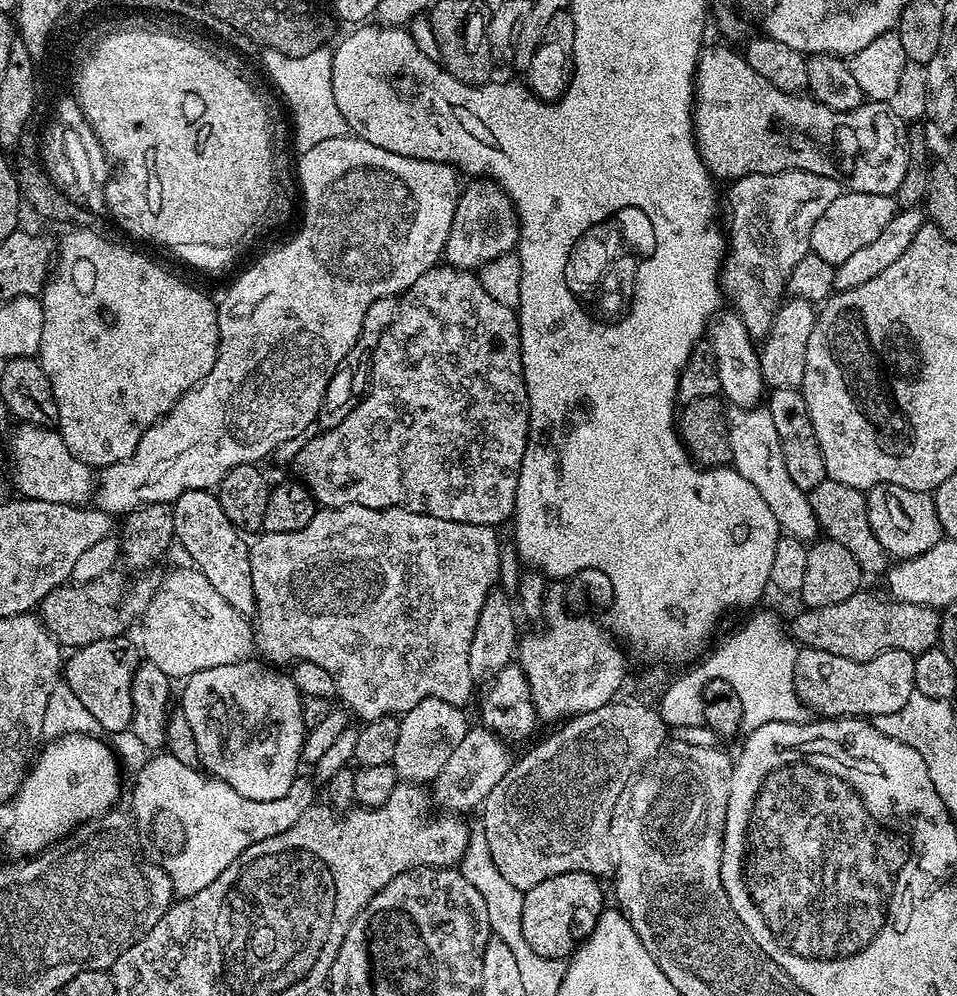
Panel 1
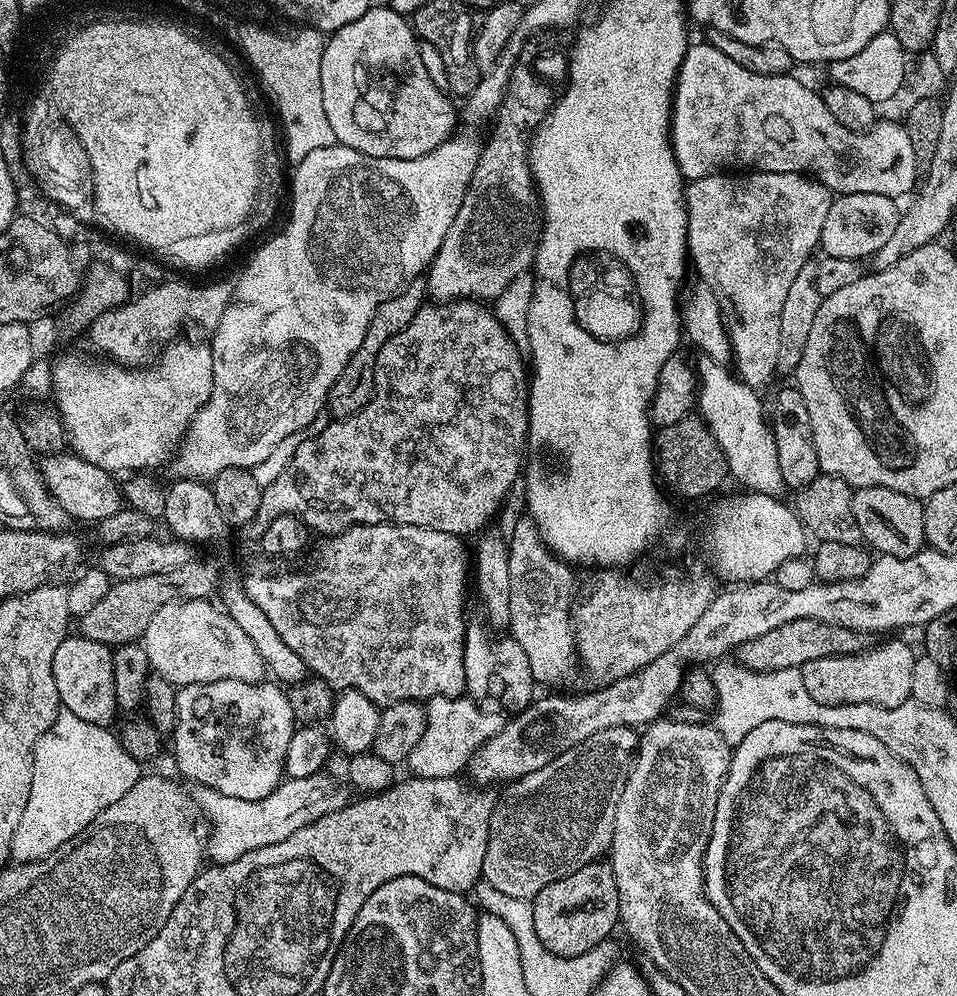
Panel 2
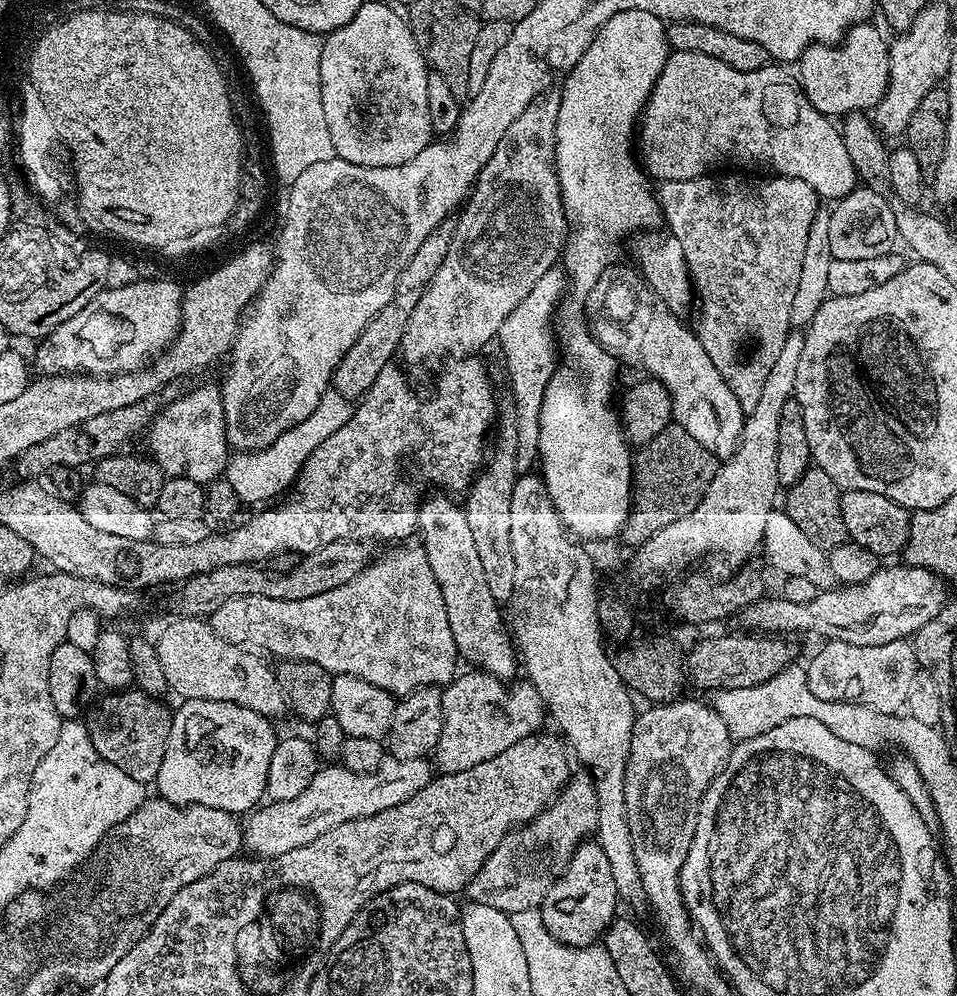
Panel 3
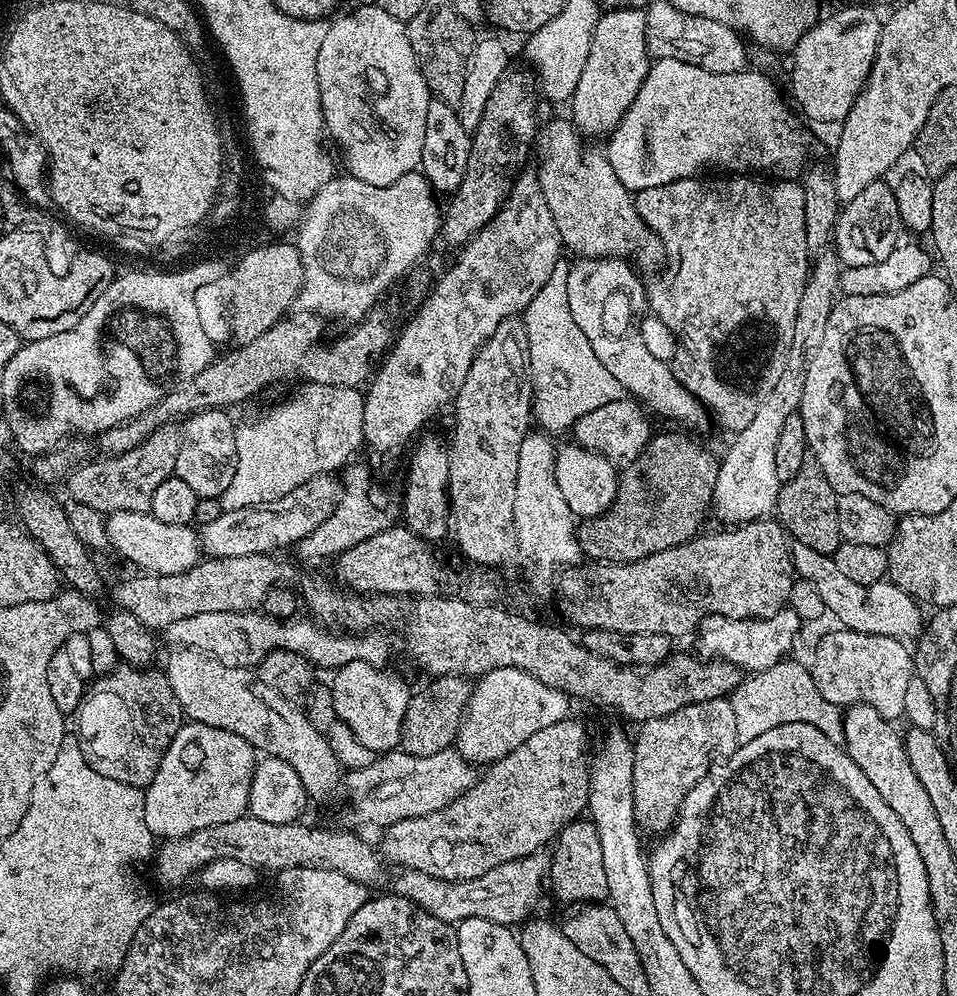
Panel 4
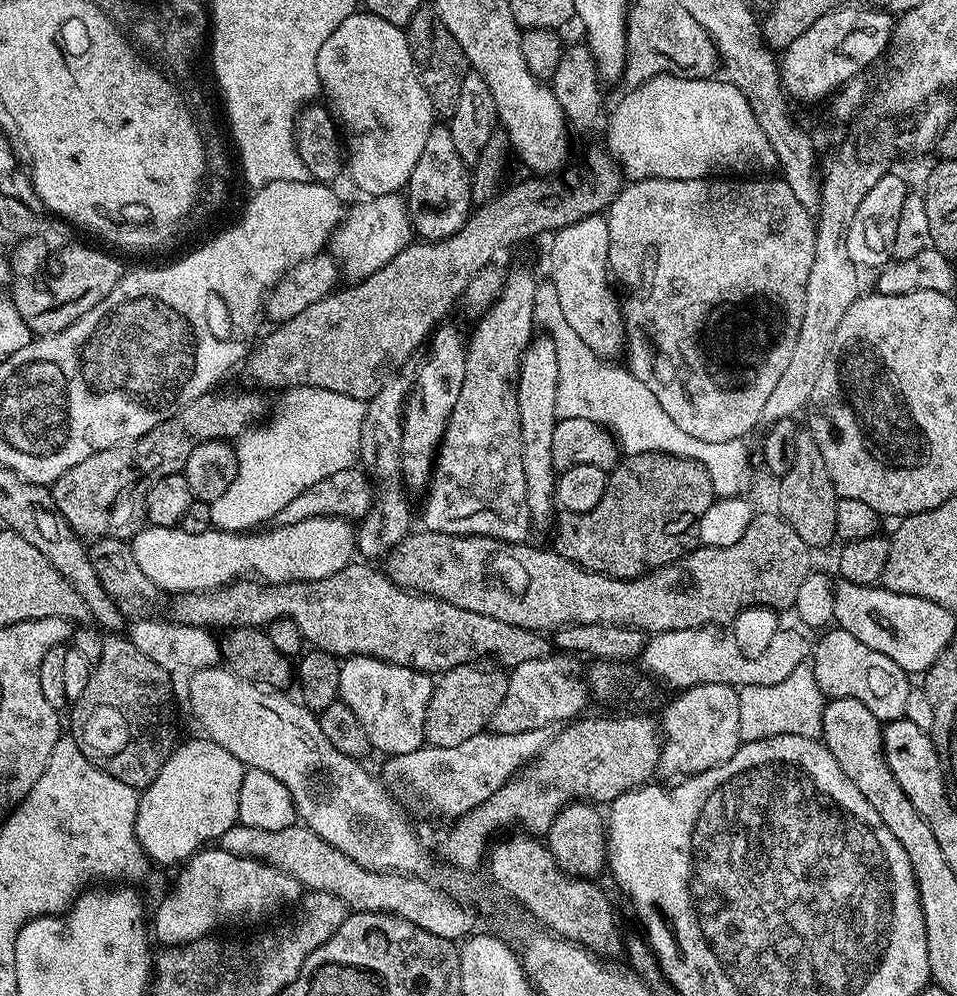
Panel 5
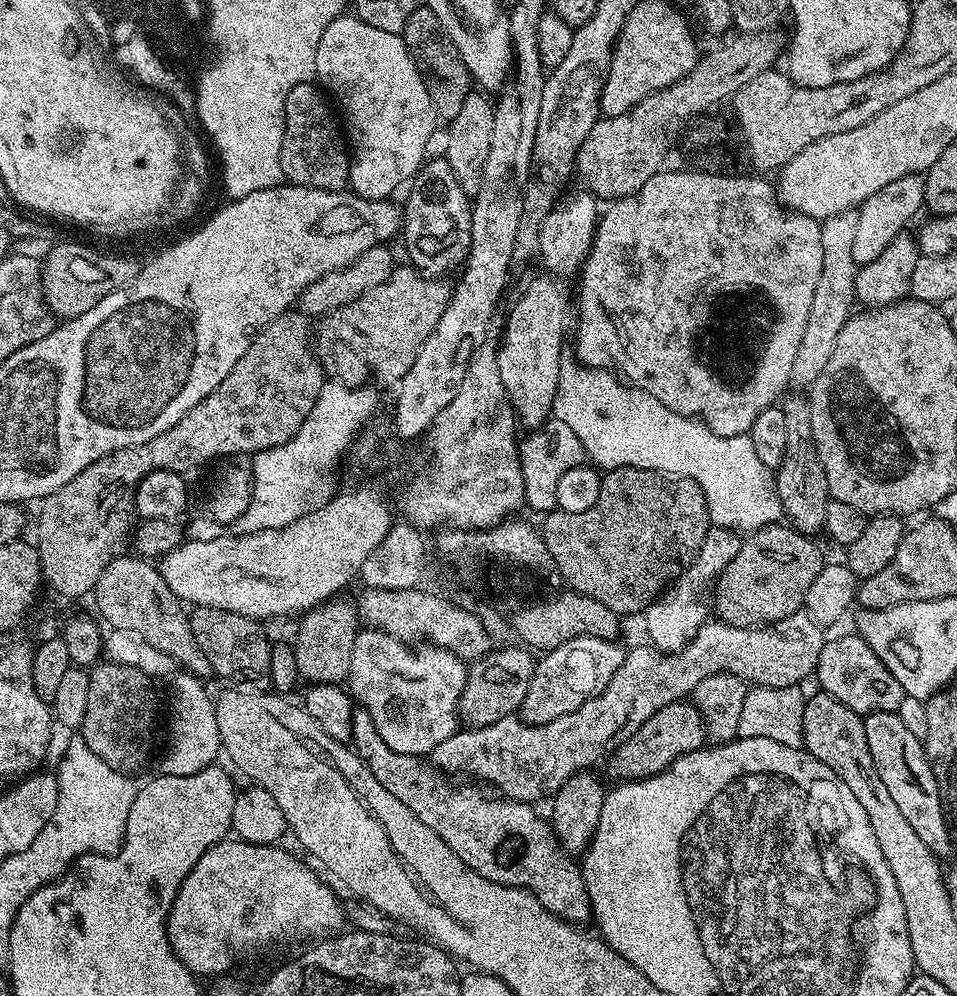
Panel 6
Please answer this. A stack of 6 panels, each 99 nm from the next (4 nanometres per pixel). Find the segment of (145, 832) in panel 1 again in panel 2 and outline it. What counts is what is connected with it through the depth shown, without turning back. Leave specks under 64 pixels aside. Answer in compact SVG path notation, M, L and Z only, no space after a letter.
M323 771L310 774L310 778L285 779L273 792L266 794L266 798L257 800L230 798L213 788L200 788L194 799L210 825L206 841L207 859L213 865L229 864L234 862L234 858L242 858L242 854L250 854L250 850L274 846L274 842L290 838L294 830L302 830L302 826L343 808L350 800L347 791L347 787L341 786Z

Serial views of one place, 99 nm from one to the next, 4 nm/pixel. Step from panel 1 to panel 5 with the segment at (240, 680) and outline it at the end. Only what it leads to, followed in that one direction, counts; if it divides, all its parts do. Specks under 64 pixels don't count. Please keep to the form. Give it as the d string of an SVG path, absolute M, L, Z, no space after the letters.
M207 738L199 739L186 743L182 748L177 747L154 778L154 782L150 782L148 787L140 792L136 837L140 849L153 865L183 865L205 846L219 841L220 836L226 834L226 830L230 830L238 822L238 790L242 790L245 766L238 762L238 758L234 758L234 754L230 754L230 750L222 750L222 746Z

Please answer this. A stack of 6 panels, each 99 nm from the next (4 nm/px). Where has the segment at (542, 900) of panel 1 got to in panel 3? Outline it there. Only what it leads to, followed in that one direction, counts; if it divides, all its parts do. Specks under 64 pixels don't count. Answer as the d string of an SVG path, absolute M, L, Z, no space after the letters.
M589 838L576 847L566 870L544 895L539 909L546 930L550 930L558 942L569 944L572 948L589 948L603 937L608 925L617 919L616 900L618 893L610 862L600 843Z

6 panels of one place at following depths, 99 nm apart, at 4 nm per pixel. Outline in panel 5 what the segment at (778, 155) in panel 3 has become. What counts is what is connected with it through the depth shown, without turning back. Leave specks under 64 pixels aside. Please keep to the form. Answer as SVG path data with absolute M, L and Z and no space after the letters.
M663 74L650 78L644 84L637 84L616 104L612 117L608 120L608 144L606 151L613 160L618 162L618 167L629 181L645 180L646 178L666 178L667 180L703 180L713 174L735 174L744 178L749 174L768 174L773 167L777 167L776 151L770 146L768 135L758 126L758 118L754 118L754 110L750 102L746 102L746 94L738 90L727 79L709 78L706 80L687 80L681 76L665 76Z

